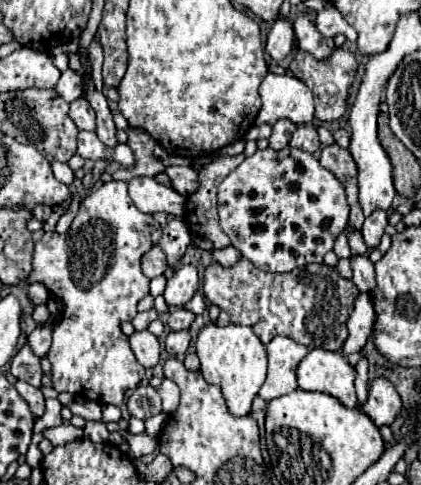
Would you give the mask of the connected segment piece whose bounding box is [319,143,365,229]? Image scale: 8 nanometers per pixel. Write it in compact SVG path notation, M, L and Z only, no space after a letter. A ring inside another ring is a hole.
M335 143L335 145L323 147L319 161L325 169L329 169L343 183L347 203L351 207L351 227L361 229L365 215L363 215L359 199L357 199L357 165L353 163L351 153Z

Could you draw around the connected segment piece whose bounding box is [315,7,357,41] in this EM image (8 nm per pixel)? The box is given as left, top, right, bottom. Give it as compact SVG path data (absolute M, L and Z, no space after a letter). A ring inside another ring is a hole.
M333 7L329 9L323 9L317 13L317 19L315 19L315 27L319 29L319 33L323 37L335 37L337 33L343 33L349 41L355 41L357 39L357 33L355 29L341 17L341 13Z

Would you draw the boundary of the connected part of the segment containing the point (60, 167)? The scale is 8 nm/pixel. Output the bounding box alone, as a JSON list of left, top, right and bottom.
[51,161,75,185]

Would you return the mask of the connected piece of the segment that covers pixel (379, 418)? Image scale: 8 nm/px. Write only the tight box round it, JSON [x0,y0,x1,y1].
[361,377,401,427]

